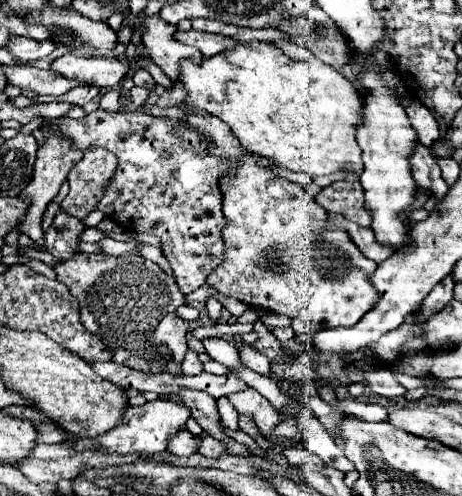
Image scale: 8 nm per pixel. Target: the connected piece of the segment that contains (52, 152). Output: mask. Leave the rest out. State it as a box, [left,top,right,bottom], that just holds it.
[21,129,83,245]

